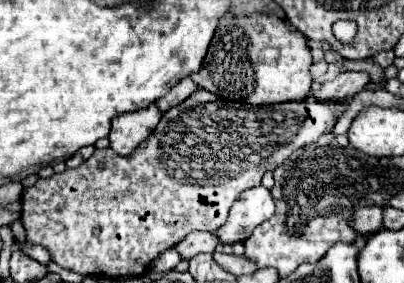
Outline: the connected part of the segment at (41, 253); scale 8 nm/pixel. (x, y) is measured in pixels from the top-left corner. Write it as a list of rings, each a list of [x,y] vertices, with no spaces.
[[[24,244],[22,250],[24,250],[30,258],[34,258],[36,262],[40,262],[40,264],[44,264],[44,266],[52,262],[52,260],[50,260],[50,254],[48,254],[46,248],[42,248],[42,246],[26,246],[26,244]]]

